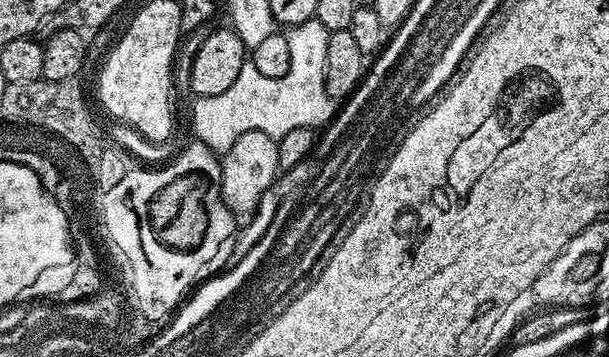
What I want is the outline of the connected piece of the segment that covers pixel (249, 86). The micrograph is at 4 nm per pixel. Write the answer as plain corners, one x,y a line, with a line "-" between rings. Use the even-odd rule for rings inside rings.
312,19
293,25
287,31
286,37
292,55
289,70
282,78
267,78
253,66
247,66
240,70
235,82
232,82
232,86
224,94
200,96
193,101
195,104
192,108
192,128
197,141
209,146
216,154
225,154
232,143
244,133
266,133
269,137
278,139
294,129
323,127
334,118
336,102
328,94
324,82
324,65
330,32
326,27
320,26
318,20

